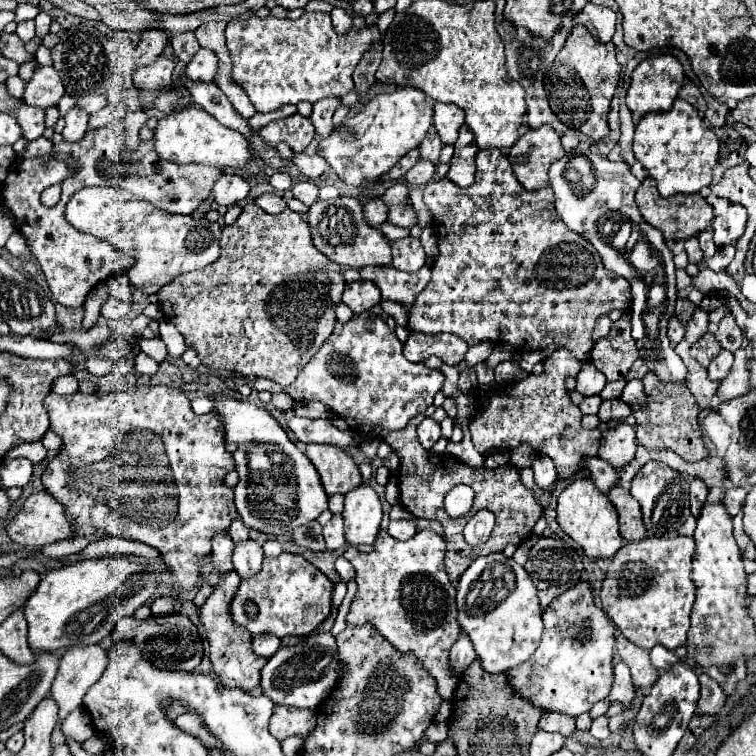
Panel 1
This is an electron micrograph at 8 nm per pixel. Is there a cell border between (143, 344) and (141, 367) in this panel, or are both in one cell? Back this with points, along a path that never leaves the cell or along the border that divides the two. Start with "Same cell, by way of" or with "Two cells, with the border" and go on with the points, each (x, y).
Two cells, with the border (140, 351), (144, 351), (144, 353), (146, 353), (148, 357), (152, 357), (154, 361), (157, 361), (160, 364)

